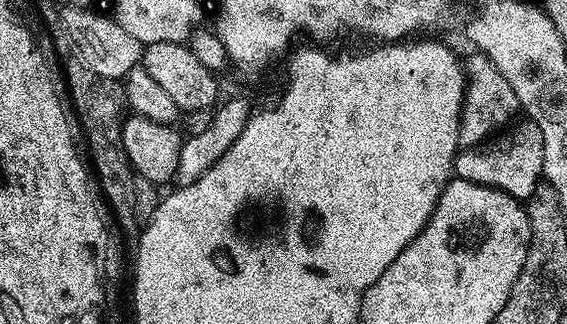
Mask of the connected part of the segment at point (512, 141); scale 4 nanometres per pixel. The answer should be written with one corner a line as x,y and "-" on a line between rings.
522,120
519,126
513,126
491,137
485,144
459,149
454,159
454,174
464,180
472,180
472,184
502,190
519,200
529,198
543,181
544,137
538,125
529,120

